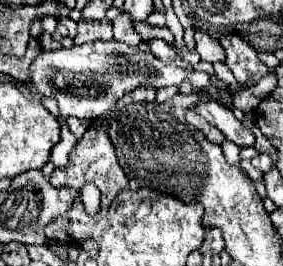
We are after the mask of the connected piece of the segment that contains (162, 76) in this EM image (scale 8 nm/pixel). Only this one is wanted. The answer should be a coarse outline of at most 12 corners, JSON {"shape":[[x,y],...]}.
{"shape":[[121,41],[41,51],[31,85],[97,119],[141,87],[225,85]]}

